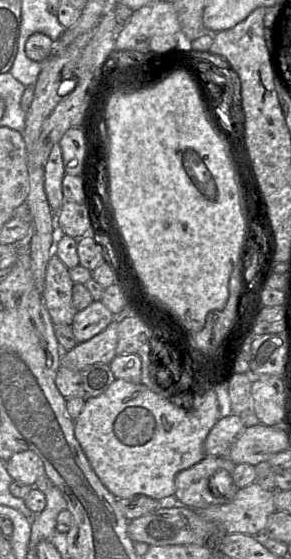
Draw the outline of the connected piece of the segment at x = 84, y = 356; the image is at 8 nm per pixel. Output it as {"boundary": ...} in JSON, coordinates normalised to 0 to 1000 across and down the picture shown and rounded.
{"boundary":[[[385,574],[368,587],[309,608],[271,614],[234,630],[216,630],[206,655],[282,664],[313,651],[375,653],[399,639],[405,576]]]}

